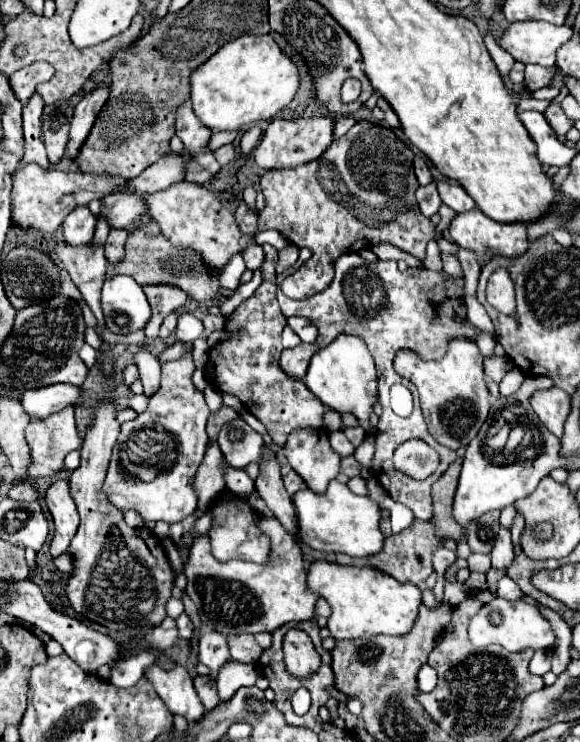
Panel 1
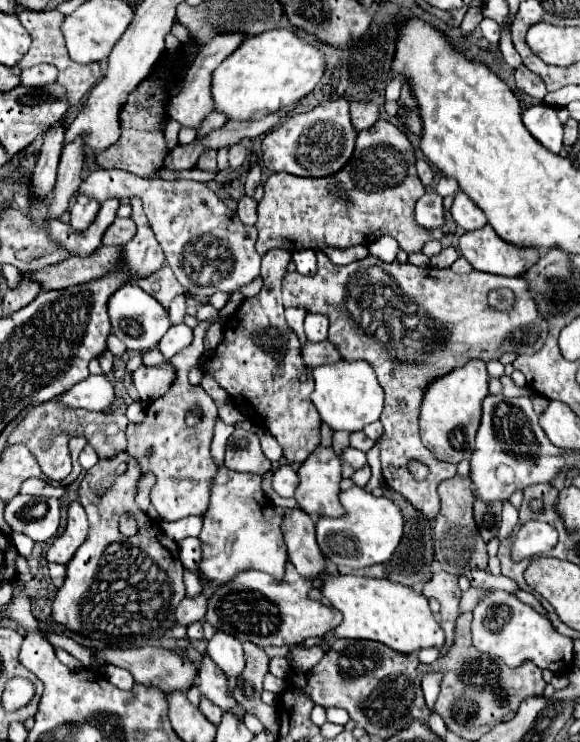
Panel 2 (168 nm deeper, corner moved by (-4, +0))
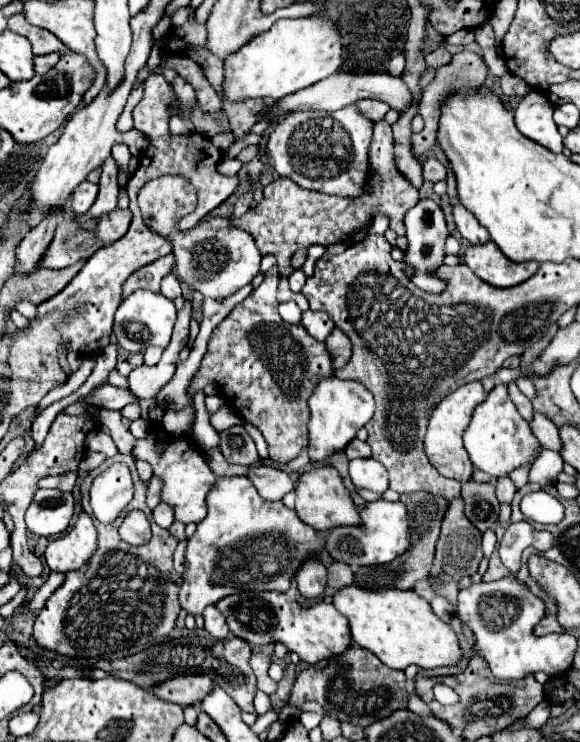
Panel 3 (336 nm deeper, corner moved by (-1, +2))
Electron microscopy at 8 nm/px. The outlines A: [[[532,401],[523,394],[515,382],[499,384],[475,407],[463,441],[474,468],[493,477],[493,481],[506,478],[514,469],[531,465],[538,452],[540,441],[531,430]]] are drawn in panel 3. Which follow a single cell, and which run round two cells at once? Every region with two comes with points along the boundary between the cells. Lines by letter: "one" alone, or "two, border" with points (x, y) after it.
A: two, border (506, 384), (508, 397), (528, 422)

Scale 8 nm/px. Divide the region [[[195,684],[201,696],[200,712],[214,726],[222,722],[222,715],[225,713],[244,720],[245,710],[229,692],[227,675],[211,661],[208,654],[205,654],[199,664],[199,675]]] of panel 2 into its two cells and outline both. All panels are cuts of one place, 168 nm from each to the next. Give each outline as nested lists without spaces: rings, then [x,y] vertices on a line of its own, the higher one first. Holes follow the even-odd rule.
[[[205,654],[199,664],[199,675],[195,684],[198,686],[200,696],[207,697],[212,704],[217,705],[222,715],[231,713],[238,720],[244,720],[245,710],[229,692],[227,675],[211,661],[208,654]]]
[[[201,697],[199,709],[202,715],[204,715],[210,723],[213,723],[214,726],[222,722],[221,709],[219,709],[217,705],[212,704],[212,701],[209,701],[207,697]]]

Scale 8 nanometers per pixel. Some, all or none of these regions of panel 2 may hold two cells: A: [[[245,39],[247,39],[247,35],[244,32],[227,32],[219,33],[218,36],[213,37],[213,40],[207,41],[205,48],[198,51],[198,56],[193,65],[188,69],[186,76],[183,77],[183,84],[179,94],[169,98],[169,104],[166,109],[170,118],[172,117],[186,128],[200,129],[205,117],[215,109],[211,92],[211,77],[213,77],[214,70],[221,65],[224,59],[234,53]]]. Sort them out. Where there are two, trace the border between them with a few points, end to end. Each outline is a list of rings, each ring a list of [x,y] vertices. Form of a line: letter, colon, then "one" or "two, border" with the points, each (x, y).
A: one

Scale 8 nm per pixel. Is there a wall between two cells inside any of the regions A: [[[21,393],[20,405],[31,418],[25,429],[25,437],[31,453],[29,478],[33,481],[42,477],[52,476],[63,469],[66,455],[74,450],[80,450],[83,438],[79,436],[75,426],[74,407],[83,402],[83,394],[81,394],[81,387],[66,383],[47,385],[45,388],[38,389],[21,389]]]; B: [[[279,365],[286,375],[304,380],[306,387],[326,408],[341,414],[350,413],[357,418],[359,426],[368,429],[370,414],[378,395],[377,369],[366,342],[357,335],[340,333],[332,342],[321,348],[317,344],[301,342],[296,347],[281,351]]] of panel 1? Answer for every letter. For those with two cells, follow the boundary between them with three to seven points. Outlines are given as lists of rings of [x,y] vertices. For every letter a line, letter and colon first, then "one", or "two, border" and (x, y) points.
A: two, border (74, 406), (67, 404), (46, 418), (33, 418), (31, 420)
B: two, border (318, 347), (309, 361), (303, 379)

